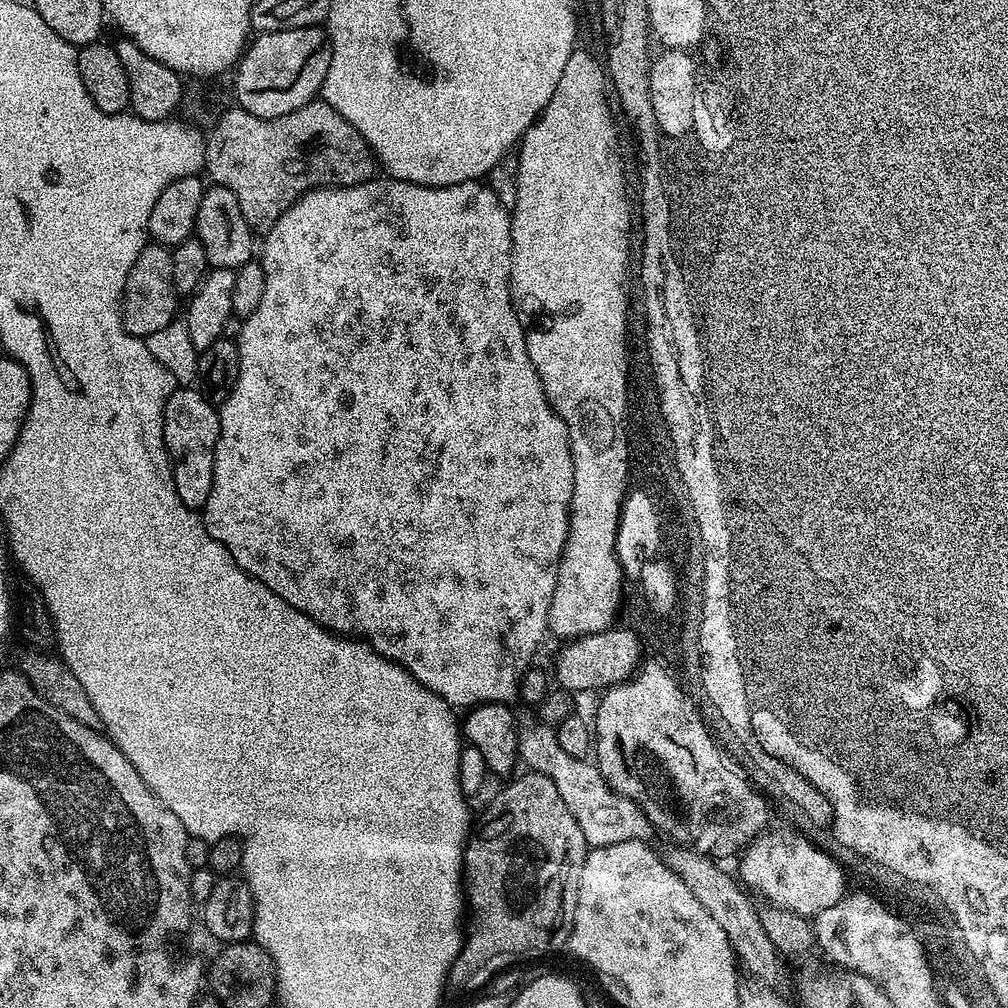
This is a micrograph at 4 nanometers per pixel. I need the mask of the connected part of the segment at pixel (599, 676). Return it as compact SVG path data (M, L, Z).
M613 626L604 632L567 641L556 656L555 683L569 694L592 692L595 688L607 690L614 684L623 684L636 672L642 659L641 639L631 627L628 628Z

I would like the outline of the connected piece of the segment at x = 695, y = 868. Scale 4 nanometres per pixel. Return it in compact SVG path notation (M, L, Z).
M672 846L668 853L663 853L662 859L670 870L674 870L674 874L678 874L678 878L682 878L682 882L686 882L686 886L690 886L690 894L694 894L694 898L698 898L698 902L706 906L710 918L714 918L714 922L718 922L718 926L726 930L726 938L730 938L732 953L736 955L739 967L743 971L745 968L752 975L749 977L753 981L779 989L784 980L785 961L763 930L760 912L752 905L753 897L716 865L719 863L713 862L694 848Z

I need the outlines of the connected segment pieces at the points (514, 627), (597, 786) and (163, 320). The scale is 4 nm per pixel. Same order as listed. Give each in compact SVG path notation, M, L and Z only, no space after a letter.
M373 178L349 188L313 188L311 192L305 192L295 200L263 237L264 256L259 257L259 262L266 274L266 290L262 294L262 302L258 302L258 310L254 310L254 314L243 317L242 320L238 339L240 373L234 390L218 408L220 437L214 450L214 482L210 486L210 498L206 498L206 506L202 510L202 519L210 538L226 546L234 562L238 562L238 566L247 576L253 576L255 580L262 582L274 594L278 594L278 598L282 598L329 632L334 632L337 636L362 638L378 655L403 666L414 679L428 688L433 697L441 696L446 703L453 704L456 708L464 708L463 710L471 710L477 704L508 704L517 699L522 674L533 663L532 655L539 650L544 636L549 635L548 611L556 585L560 556L564 552L564 543L568 537L568 508L572 505L573 466L568 431L542 390L542 382L526 350L524 327L512 305L512 218L509 209L504 208L502 202L498 202L498 198L484 182L471 180L445 188L427 188L407 184L404 180L380 179Z
M534 722L529 728L521 727L518 732L518 760L529 772L537 772L550 782L558 794L562 794L562 802L566 802L566 810L574 814L574 822L578 822L578 830L582 830L582 838L586 838L589 849L614 846L618 842L651 841L654 836L652 824L646 814L637 806L635 800L628 800L602 778L599 768L587 759L570 758L562 746L558 746L556 729L551 724Z
M155 242L145 243L138 258L135 259L127 280L124 283L123 298L121 300L121 316L123 328L131 336L145 339L146 336L168 325L175 319L176 299L178 293L173 286L172 256L165 245Z

